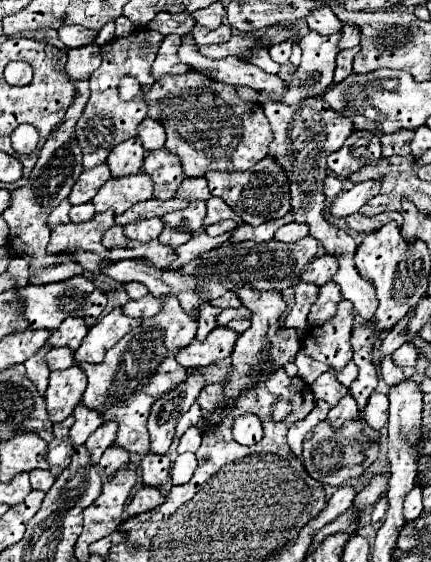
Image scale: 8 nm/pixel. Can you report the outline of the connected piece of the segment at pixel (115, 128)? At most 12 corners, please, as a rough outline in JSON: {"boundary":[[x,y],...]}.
{"boundary":[[143,26],[101,46],[91,98],[77,122],[83,168],[137,136],[143,98],[119,98],[119,78],[155,84],[163,36]]}

